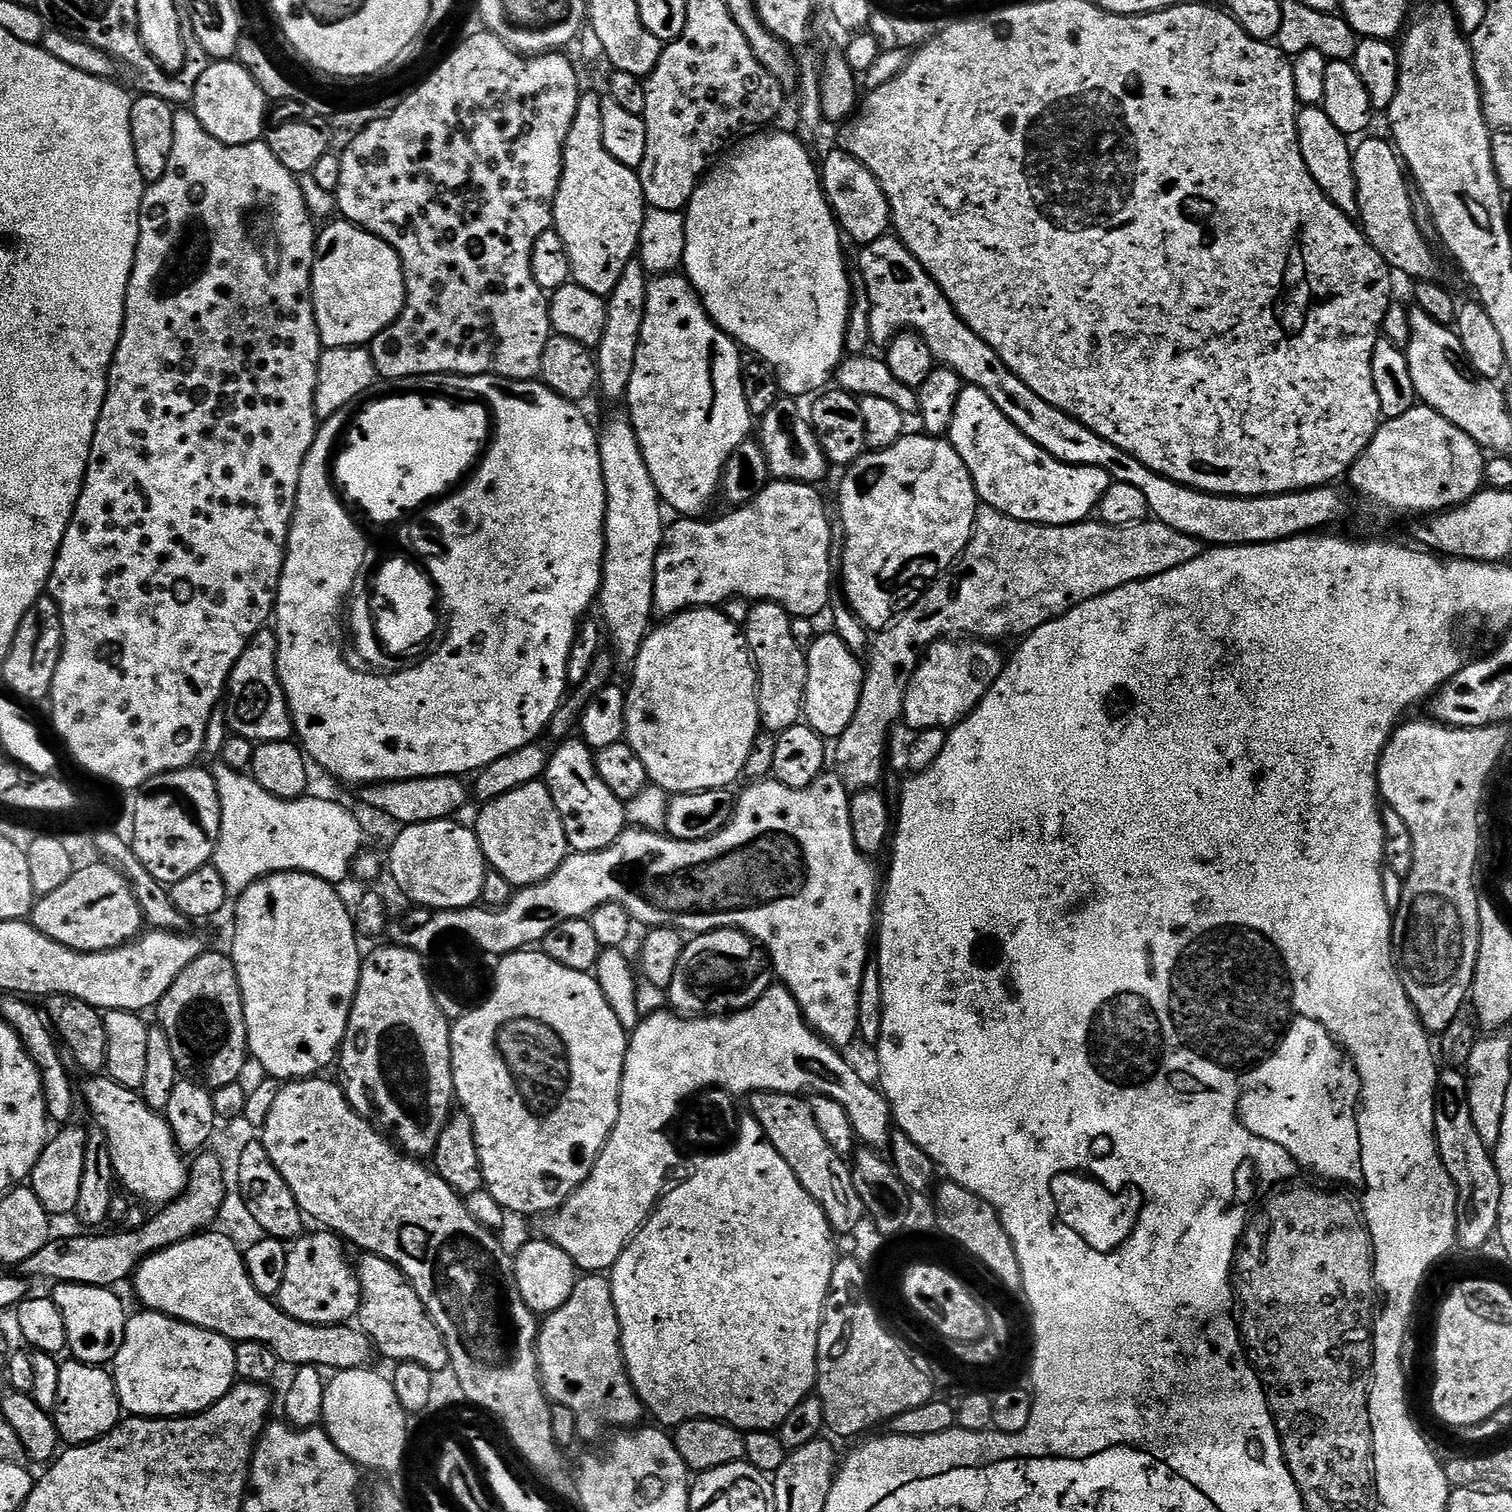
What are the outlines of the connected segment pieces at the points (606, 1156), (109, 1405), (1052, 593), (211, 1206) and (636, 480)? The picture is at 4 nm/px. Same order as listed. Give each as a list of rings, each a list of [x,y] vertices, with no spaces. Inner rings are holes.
[[[773,983],[771,988],[767,988],[762,994],[762,998],[758,998],[758,1002],[754,1002],[749,1008],[743,1008],[741,1012],[730,1012],[726,1016],[678,1016],[671,1010],[665,1012],[652,1012],[641,1019],[640,1024],[628,1038],[628,1049],[626,1050],[626,1062],[624,1063],[624,1073],[622,1074],[622,1086],[620,1087],[620,1109],[618,1110],[618,1122],[614,1126],[614,1130],[610,1134],[610,1138],[606,1142],[604,1149],[600,1151],[600,1157],[594,1162],[594,1170],[586,1178],[586,1182],[582,1182],[570,1194],[570,1198],[566,1198],[566,1202],[561,1208],[557,1208],[555,1212],[549,1212],[543,1217],[544,1232],[543,1239],[548,1240],[554,1246],[558,1246],[562,1250],[566,1250],[566,1254],[570,1254],[570,1258],[576,1263],[577,1269],[584,1274],[604,1274],[612,1269],[618,1262],[618,1258],[622,1254],[622,1250],[629,1242],[636,1237],[637,1232],[646,1223],[648,1217],[652,1215],[652,1209],[660,1203],[662,1193],[665,1191],[666,1183],[664,1179],[671,1174],[676,1168],[676,1148],[672,1145],[672,1140],[664,1131],[668,1128],[668,1123],[677,1116],[681,1111],[682,1105],[693,1094],[699,1094],[705,1090],[716,1089],[725,1094],[733,1094],[732,1092],[745,1092],[751,1094],[754,1092],[791,1092],[793,1094],[815,1094],[825,1096],[826,1098],[834,1098],[834,1102],[838,1102],[838,1106],[842,1106],[842,1110],[846,1110],[846,1118],[850,1118],[850,1126],[854,1126],[857,1141],[861,1145],[867,1146],[873,1150],[884,1150],[889,1147],[890,1137],[894,1131],[894,1121],[892,1119],[892,1108],[888,1105],[888,1099],[879,1087],[867,1084],[846,1061],[840,1056],[833,1045],[829,1044],[824,1037],[819,1036],[817,1032],[812,1031],[812,1027],[808,1025],[804,1019],[802,1010],[798,1006],[798,1002],[794,998],[794,994],[790,994],[790,990],[783,984]]]
[[[65,1359],[58,1374],[58,1402],[54,1413],[56,1429],[65,1445],[89,1444],[114,1430],[122,1419],[116,1383],[107,1367]]]
[[[986,503],[977,507],[976,526],[972,530],[970,542],[954,565],[955,570],[941,575],[935,583],[925,587],[919,597],[921,600],[917,599],[905,616],[897,615],[887,628],[877,631],[867,649],[864,685],[858,710],[854,710],[850,726],[846,726],[846,730],[834,744],[834,771],[838,778],[842,778],[849,793],[864,792],[879,785],[884,772],[884,755],[888,752],[888,728],[894,727],[896,720],[898,724],[903,717],[906,686],[916,669],[918,654],[923,653],[929,644],[935,644],[941,638],[959,637],[956,636],[959,632],[964,635],[961,637],[983,638],[988,642],[1004,640],[1007,636],[1023,638],[1038,626],[1066,614],[1082,602],[1098,598],[1135,580],[1166,574],[1166,570],[1174,570],[1186,562],[1194,562],[1194,558],[1198,558],[1202,551],[1200,541],[1190,538],[1190,534],[1182,534],[1166,526],[1155,518],[1125,528],[1115,528],[1103,522],[1092,523],[1031,524],[1018,518],[1010,518]]]
[[[200,1154],[193,1160],[196,1161],[191,1161],[184,1191],[171,1204],[163,1205],[153,1220],[152,1217],[145,1219],[144,1225],[138,1229],[118,1230],[109,1236],[84,1234],[88,1236],[72,1236],[68,1241],[49,1238],[42,1250],[30,1254],[30,1258],[18,1265],[19,1275],[29,1282],[37,1276],[40,1280],[52,1280],[56,1284],[85,1284],[115,1289],[116,1284],[122,1283],[124,1279],[125,1283],[150,1254],[166,1250],[211,1229],[225,1196],[222,1163],[213,1154]]]
[[[445,374],[445,375],[442,375],[442,376],[411,376],[411,377],[410,377],[410,378],[402,378],[402,379],[401,379],[401,380],[384,380],[384,381],[383,381],[383,382],[377,382],[377,383],[375,383],[375,384],[373,384],[373,385],[372,385],[372,388],[371,388],[371,389],[370,389],[370,390],[366,390],[366,391],[365,391],[365,392],[364,392],[364,393],[362,393],[362,394],[361,394],[361,396],[359,396],[359,397],[358,397],[358,398],[354,398],[354,402],[350,402],[350,403],[349,403],[349,404],[347,404],[347,406],[345,406],[345,407],[344,407],[344,408],[343,408],[343,409],[342,409],[342,410],[338,410],[338,414],[334,414],[334,415],[333,415],[333,416],[331,416],[331,417],[330,417],[330,419],[329,419],[329,420],[326,420],[326,421],[323,421],[323,423],[321,423],[321,424],[320,424],[320,425],[319,425],[319,427],[317,427],[317,429],[316,429],[316,437],[315,437],[315,438],[314,438],[314,442],[313,442],[313,443],[312,443],[312,445],[311,445],[311,446],[310,446],[310,450],[309,450],[309,451],[308,451],[308,453],[307,453],[307,454],[306,454],[306,462],[302,462],[302,470],[301,470],[301,471],[300,471],[300,477],[299,477],[299,478],[298,478],[298,494],[297,494],[297,495],[296,495],[296,509],[295,509],[295,510],[294,510],[294,514],[293,514],[293,515],[292,515],[292,525],[291,525],[291,526],[290,526],[290,530],[289,530],[289,531],[288,531],[288,550],[287,550],[287,552],[285,552],[285,554],[284,554],[284,569],[283,569],[283,570],[282,570],[282,574],[281,574],[281,575],[280,575],[280,586],[279,586],[279,588],[277,588],[277,590],[276,590],[276,606],[275,606],[275,609],[274,609],[274,631],[275,631],[275,633],[276,633],[276,641],[277,641],[277,642],[278,642],[278,658],[277,658],[277,659],[276,659],[276,673],[277,673],[277,674],[278,674],[278,678],[279,678],[279,679],[280,679],[280,685],[281,685],[281,686],[282,686],[282,690],[283,690],[283,691],[284,691],[284,693],[285,693],[285,694],[286,694],[286,698],[287,698],[287,699],[288,699],[288,709],[289,709],[289,710],[290,710],[290,714],[291,714],[291,715],[292,715],[292,726],[293,726],[293,729],[294,729],[294,736],[295,736],[295,739],[296,739],[296,740],[297,740],[297,741],[298,741],[298,743],[299,743],[299,745],[300,745],[300,747],[301,747],[301,748],[303,748],[303,749],[304,749],[304,751],[305,751],[305,753],[306,753],[306,755],[307,755],[307,757],[308,757],[308,759],[309,759],[309,761],[311,761],[311,763],[312,763],[312,764],[313,764],[313,765],[315,765],[315,767],[316,767],[316,764],[317,764],[317,766],[318,766],[318,767],[320,767],[320,768],[325,768],[325,770],[326,770],[326,771],[328,771],[328,772],[329,772],[329,774],[330,774],[330,775],[332,775],[332,776],[337,776],[337,778],[338,778],[338,779],[340,779],[340,780],[345,780],[345,782],[346,782],[346,783],[348,783],[348,784],[360,784],[360,785],[359,785],[359,786],[367,786],[367,785],[369,785],[369,784],[383,784],[383,783],[384,783],[384,781],[385,781],[385,780],[413,780],[413,779],[414,779],[414,778],[422,778],[422,777],[423,777],[423,776],[459,776],[459,777],[461,777],[461,778],[464,778],[464,777],[467,777],[467,775],[466,775],[466,774],[467,774],[467,772],[472,772],[472,773],[471,773],[471,774],[476,774],[476,773],[479,773],[479,772],[480,772],[480,771],[481,771],[481,770],[482,770],[482,769],[484,769],[484,767],[485,767],[485,766],[487,766],[487,764],[489,764],[489,763],[490,763],[490,762],[498,762],[498,758],[506,758],[506,754],[514,754],[514,750],[522,750],[522,746],[526,746],[526,745],[527,745],[527,744],[534,744],[534,743],[537,743],[537,741],[539,741],[539,740],[540,740],[540,739],[541,739],[541,737],[543,737],[543,736],[544,736],[544,735],[545,735],[545,732],[546,732],[546,729],[547,729],[547,727],[548,727],[548,723],[549,723],[549,722],[550,722],[550,718],[554,718],[554,714],[555,714],[555,713],[556,713],[556,711],[558,711],[558,710],[559,710],[559,708],[560,708],[560,705],[561,705],[561,704],[563,704],[563,703],[564,703],[564,698],[565,698],[565,695],[566,695],[566,693],[567,693],[567,692],[568,692],[568,691],[569,691],[569,688],[570,688],[570,685],[569,685],[569,682],[568,682],[568,674],[567,674],[567,662],[568,662],[568,659],[569,659],[569,658],[570,658],[570,650],[571,650],[571,646],[572,646],[572,643],[574,643],[574,642],[575,642],[575,638],[576,638],[576,632],[577,632],[577,628],[579,628],[579,626],[580,626],[580,623],[581,623],[581,621],[582,621],[582,617],[583,617],[583,616],[584,616],[584,615],[585,615],[585,613],[584,613],[584,614],[583,614],[583,612],[584,612],[584,611],[586,611],[586,610],[587,610],[587,608],[588,608],[588,607],[590,607],[590,606],[591,606],[591,604],[592,604],[592,603],[594,603],[594,602],[595,602],[595,600],[596,600],[596,595],[598,595],[598,594],[599,594],[599,592],[600,592],[600,612],[601,612],[601,614],[602,614],[602,615],[604,615],[604,620],[603,620],[603,619],[602,619],[602,624],[603,624],[603,627],[604,627],[604,628],[605,628],[605,629],[606,629],[606,636],[607,636],[607,639],[608,639],[608,640],[609,640],[609,641],[610,641],[610,639],[612,639],[612,648],[613,648],[613,650],[612,650],[612,649],[611,649],[611,651],[612,651],[612,652],[613,652],[613,653],[614,653],[614,656],[615,656],[615,659],[616,659],[616,660],[617,660],[617,661],[619,661],[619,663],[620,663],[620,660],[621,660],[621,662],[622,662],[622,663],[624,663],[624,664],[625,664],[625,666],[628,666],[628,665],[631,665],[631,664],[632,664],[632,663],[633,663],[633,661],[635,661],[635,658],[636,658],[636,655],[637,655],[637,654],[638,654],[638,650],[639,650],[639,649],[640,649],[640,647],[641,647],[641,646],[642,646],[642,642],[643,642],[643,641],[644,641],[644,639],[646,639],[646,638],[647,638],[647,637],[648,637],[648,633],[649,633],[649,631],[650,631],[650,625],[651,625],[651,624],[652,624],[652,623],[653,623],[653,620],[654,620],[654,609],[653,609],[653,606],[652,606],[652,603],[653,603],[653,602],[654,602],[654,566],[655,566],[655,565],[656,565],[656,559],[657,559],[657,558],[658,558],[658,554],[659,554],[659,553],[660,553],[660,545],[661,545],[661,544],[663,544],[663,543],[664,543],[664,529],[665,529],[665,527],[666,527],[666,519],[665,519],[665,520],[664,520],[664,516],[663,516],[663,514],[662,514],[662,513],[660,513],[660,508],[661,508],[661,509],[662,509],[662,501],[661,501],[661,499],[660,499],[660,495],[659,495],[659,494],[658,494],[658,490],[657,490],[657,489],[656,489],[656,487],[655,487],[655,486],[654,486],[654,478],[650,478],[650,470],[649,470],[649,469],[648,469],[648,467],[647,467],[647,466],[646,466],[646,462],[645,462],[645,461],[644,461],[644,455],[643,455],[643,454],[642,454],[642,450],[641,450],[641,449],[640,449],[640,443],[639,443],[639,442],[638,442],[638,438],[637,438],[637,437],[636,437],[636,431],[635,431],[635,430],[633,430],[633,428],[632,428],[632,422],[631,422],[631,420],[629,420],[629,419],[628,419],[628,417],[627,417],[627,415],[624,415],[624,414],[620,414],[620,416],[616,416],[616,417],[614,417],[614,418],[613,418],[613,420],[608,420],[608,421],[606,421],[606,422],[605,422],[605,424],[604,424],[604,429],[602,429],[602,430],[601,430],[601,432],[600,432],[600,444],[599,444],[599,442],[598,442],[598,441],[596,441],[596,432],[595,432],[595,430],[594,430],[594,429],[592,429],[592,424],[591,424],[591,422],[590,422],[590,421],[588,421],[588,420],[587,420],[587,418],[586,418],[586,417],[584,417],[584,412],[583,412],[583,410],[582,410],[582,409],[580,409],[580,408],[583,408],[583,407],[581,407],[581,405],[580,405],[580,404],[579,404],[579,403],[576,403],[576,402],[573,402],[573,401],[571,401],[571,400],[567,400],[567,399],[566,399],[566,398],[562,398],[562,397],[561,397],[561,396],[559,396],[559,394],[557,394],[557,393],[556,393],[556,392],[555,392],[555,391],[554,391],[554,389],[552,389],[552,388],[550,388],[550,387],[548,387],[548,385],[547,385],[547,384],[545,384],[545,383],[543,383],[543,382],[541,382],[541,381],[540,381],[540,380],[539,380],[539,379],[534,379],[534,380],[507,380],[507,379],[506,379],[506,378],[502,378],[502,377],[501,377],[501,376],[449,376],[449,375],[447,375],[447,374]],[[494,410],[496,410],[496,416],[500,416],[500,436],[496,436],[496,448],[492,448],[492,456],[488,456],[488,426],[492,426],[492,422],[490,422],[490,418],[492,418],[492,416],[494,416]],[[474,452],[480,452],[480,464],[484,464],[484,472],[480,472],[480,476],[476,476],[476,481],[475,481],[475,482],[473,482],[473,481],[472,481],[472,480],[470,480],[470,478],[468,478],[468,476],[466,476],[466,470],[472,470],[472,468],[470,468],[470,464],[474,464]],[[359,527],[360,527],[360,528],[388,528],[388,548],[383,548],[383,546],[382,546],[382,545],[380,545],[380,544],[372,544],[372,545],[370,545],[370,546],[369,546],[369,548],[368,548],[368,540],[367,540],[367,538],[366,538],[366,537],[364,537],[364,536],[363,536],[363,534],[362,534],[362,533],[360,533],[360,528],[359,528]],[[412,528],[420,528],[420,529],[418,529],[418,530],[417,530],[417,532],[416,532],[416,536],[417,536],[417,538],[418,538],[418,539],[420,539],[420,541],[418,541],[418,542],[417,542],[417,544],[416,544],[416,552],[417,552],[417,554],[418,554],[418,555],[420,555],[420,560],[421,560],[421,562],[422,562],[422,563],[424,563],[424,564],[428,564],[428,568],[429,568],[429,570],[430,570],[430,571],[432,571],[432,572],[436,572],[436,584],[437,584],[437,586],[438,586],[438,587],[440,587],[440,588],[444,588],[444,604],[443,604],[443,602],[442,602],[442,601],[440,601],[440,592],[439,592],[439,590],[438,590],[438,589],[436,589],[436,584],[435,584],[435,582],[434,582],[434,581],[432,581],[432,580],[431,580],[431,578],[430,578],[430,577],[428,577],[428,572],[427,572],[427,570],[426,570],[426,569],[424,569],[424,568],[423,568],[423,566],[422,566],[422,565],[420,565],[420,564],[419,564],[419,562],[418,562],[418,561],[416,561],[416,560],[411,560],[411,558],[410,558],[410,557],[408,557],[408,552],[407,552],[407,550],[406,550],[406,549],[404,549],[404,548],[410,548],[410,547],[412,547],[412,546],[413,546],[413,545],[414,545],[414,544],[415,544],[415,542],[416,542],[416,536],[415,536],[415,534],[414,534],[414,533],[412,533]],[[355,584],[356,584],[356,589],[354,589],[354,590],[353,590],[353,592],[352,592],[352,609],[350,609],[350,610],[349,610],[349,612],[348,612],[348,620],[349,620],[349,622],[350,622],[350,623],[352,623],[352,640],[353,640],[353,642],[354,642],[354,643],[356,643],[356,652],[357,652],[357,654],[358,654],[358,655],[360,655],[360,656],[361,656],[361,658],[362,658],[362,659],[364,659],[364,660],[365,660],[365,662],[366,662],[366,663],[368,663],[368,664],[373,664],[373,666],[374,666],[374,667],[376,667],[376,668],[385,668],[385,670],[386,670],[386,671],[388,671],[388,672],[392,672],[392,673],[390,673],[390,674],[389,674],[389,676],[375,676],[375,674],[374,674],[374,673],[372,673],[372,672],[359,672],[359,670],[358,670],[358,669],[356,669],[356,668],[351,668],[351,666],[350,666],[350,665],[348,665],[348,664],[347,664],[347,662],[346,662],[346,661],[344,661],[344,652],[343,652],[343,650],[342,650],[342,649],[340,649],[340,648],[339,648],[339,646],[338,646],[338,645],[336,645],[336,643],[338,643],[338,642],[339,642],[339,640],[340,640],[340,611],[342,611],[342,610],[343,610],[343,608],[344,608],[344,602],[343,602],[343,600],[344,600],[344,599],[346,599],[346,598],[347,598],[347,596],[348,596],[348,588],[352,588],[352,587],[354,587],[354,586],[355,586]]]

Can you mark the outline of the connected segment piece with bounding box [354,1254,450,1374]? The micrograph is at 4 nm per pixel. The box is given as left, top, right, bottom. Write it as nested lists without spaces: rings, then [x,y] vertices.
[[[371,1254],[361,1255],[361,1260],[355,1261],[356,1277],[360,1283],[360,1311],[358,1313],[358,1327],[361,1332],[368,1335],[372,1341],[373,1349],[380,1352],[391,1362],[414,1362],[418,1366],[426,1366],[433,1374],[447,1373],[450,1368],[448,1359],[448,1347],[444,1341],[444,1335],[438,1330],[438,1326],[430,1318],[422,1298],[414,1290],[414,1286],[407,1278],[392,1265],[389,1260],[383,1260],[381,1256]]]

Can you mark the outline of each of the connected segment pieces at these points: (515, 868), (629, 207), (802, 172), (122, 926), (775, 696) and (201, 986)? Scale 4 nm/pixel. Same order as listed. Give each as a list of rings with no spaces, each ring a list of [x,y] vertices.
[[[537,782],[518,786],[502,798],[489,800],[483,805],[480,817],[474,823],[474,831],[482,846],[482,854],[491,871],[502,874],[513,889],[529,888],[554,874],[558,866],[570,855],[566,830],[550,798],[547,784]]]
[[[585,91],[578,102],[578,110],[574,110],[574,122],[564,143],[564,169],[552,207],[552,219],[554,231],[562,238],[570,258],[572,280],[586,290],[606,298],[614,286],[618,286],[618,278],[622,278],[626,262],[637,255],[646,205],[637,169],[622,166],[618,158],[610,158],[610,150],[606,150],[602,142],[601,99],[601,93]]]
[[[760,130],[755,134],[745,135],[705,175],[699,186],[694,190],[694,194],[684,212],[686,254],[684,255],[682,272],[694,286],[697,294],[700,295],[700,300],[704,304],[704,309],[708,311],[710,319],[726,335],[736,341],[741,349],[761,356],[764,363],[775,372],[776,383],[780,385],[780,391],[785,397],[797,398],[796,396],[804,396],[807,392],[816,394],[827,389],[830,381],[835,377],[837,368],[845,359],[844,339],[846,338],[846,322],[852,309],[852,280],[850,275],[848,276],[847,266],[844,265],[844,248],[840,245],[842,229],[836,223],[836,214],[829,206],[827,196],[824,195],[824,185],[820,183],[820,173],[817,165],[815,163],[812,165],[811,154],[804,149],[804,144],[798,137],[791,136],[788,132],[768,131],[772,130]]]
[[[108,862],[77,867],[63,886],[54,894],[39,897],[32,905],[30,923],[46,938],[54,938],[75,952],[105,952],[121,948],[141,935],[145,927],[144,915],[140,910],[135,892],[124,873]]]
[[[769,600],[753,603],[750,618],[742,626],[752,663],[756,665],[756,693],[760,726],[765,732],[779,734],[801,723],[804,715],[804,695],[808,677],[808,657],[805,649],[794,642],[790,630],[792,617],[781,604]]]
[[[205,950],[166,990],[160,1000],[160,1027],[170,1038],[177,1069],[189,1068],[209,1089],[230,1086],[250,1064],[242,990],[231,955]]]

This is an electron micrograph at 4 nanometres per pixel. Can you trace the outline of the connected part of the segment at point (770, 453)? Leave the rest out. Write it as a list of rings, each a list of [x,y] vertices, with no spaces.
[[[781,398],[766,414],[759,417],[758,441],[765,452],[769,477],[776,480],[793,480],[796,484],[819,485],[819,480],[830,471],[830,465],[811,423],[792,413],[793,401]]]

